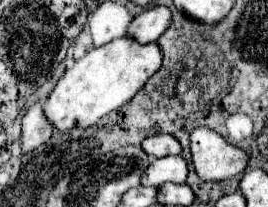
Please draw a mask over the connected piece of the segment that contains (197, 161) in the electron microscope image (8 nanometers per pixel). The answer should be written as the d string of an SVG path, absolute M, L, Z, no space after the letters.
M198 127L190 135L192 161L202 181L226 181L242 175L248 167L250 155L244 149L230 145L220 133Z

